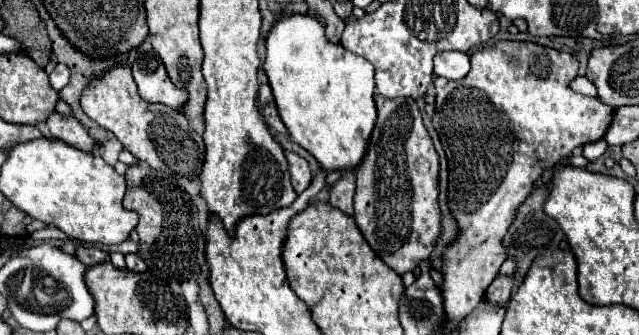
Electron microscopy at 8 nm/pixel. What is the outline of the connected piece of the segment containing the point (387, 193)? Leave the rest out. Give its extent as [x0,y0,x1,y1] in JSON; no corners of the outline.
[355,94,439,274]

